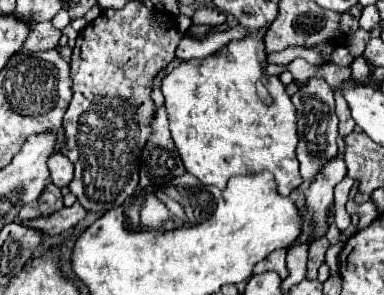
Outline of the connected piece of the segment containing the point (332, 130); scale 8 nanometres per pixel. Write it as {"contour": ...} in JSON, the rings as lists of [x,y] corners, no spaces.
{"contour":[[[319,77],[307,79],[305,85],[291,97],[295,109],[297,109],[297,133],[299,133],[299,147],[297,147],[297,159],[301,165],[301,177],[303,183],[297,187],[299,193],[305,193],[315,177],[321,173],[323,165],[329,163],[339,155],[339,119],[335,113],[335,91],[333,87]]]}

